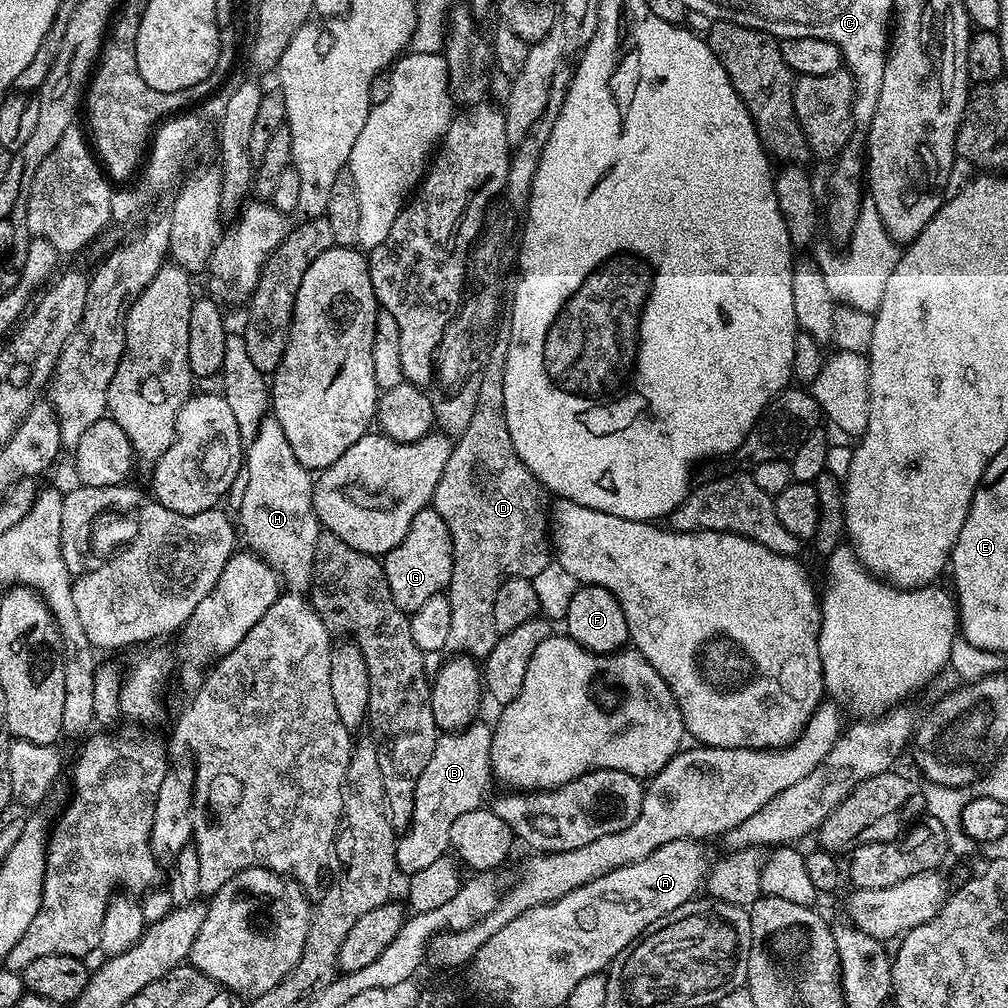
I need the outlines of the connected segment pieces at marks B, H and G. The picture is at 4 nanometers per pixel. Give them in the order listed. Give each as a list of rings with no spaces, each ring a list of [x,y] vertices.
[[[475,722],[460,731],[449,731],[437,739],[434,754],[430,762],[426,762],[422,778],[418,778],[412,827],[396,841],[396,867],[401,873],[417,872],[445,856],[450,848],[450,826],[454,826],[462,814],[485,803],[484,791],[488,783],[494,780],[490,758],[492,730],[491,723]]]
[[[266,415],[253,440],[246,444],[242,468],[246,473],[246,492],[238,511],[238,532],[243,543],[245,540],[245,545],[277,572],[285,589],[307,589],[312,582],[314,550],[322,531],[320,519],[312,509],[314,476],[294,456],[275,416]]]
[[[431,506],[418,510],[414,522],[410,522],[410,530],[406,530],[406,538],[382,557],[382,563],[386,582],[390,582],[390,594],[394,594],[394,602],[398,602],[402,611],[411,614],[426,606],[452,580],[452,539],[446,522]]]

